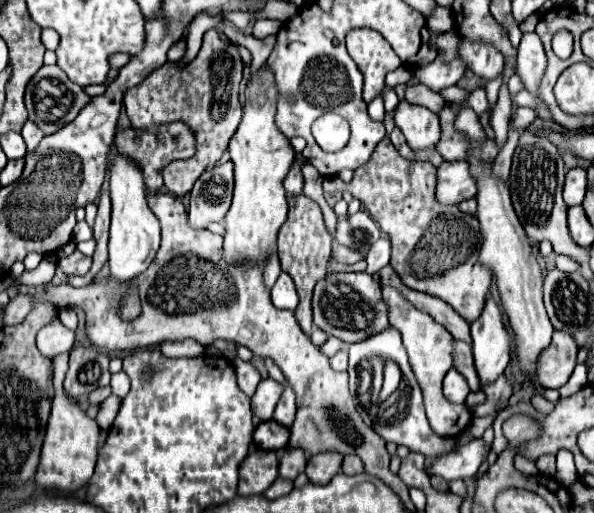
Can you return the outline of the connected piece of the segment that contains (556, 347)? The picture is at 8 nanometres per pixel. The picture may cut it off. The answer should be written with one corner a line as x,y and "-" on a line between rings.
556,331
550,347
540,353
536,377
546,389
560,389
572,375
576,367
578,345
572,335

